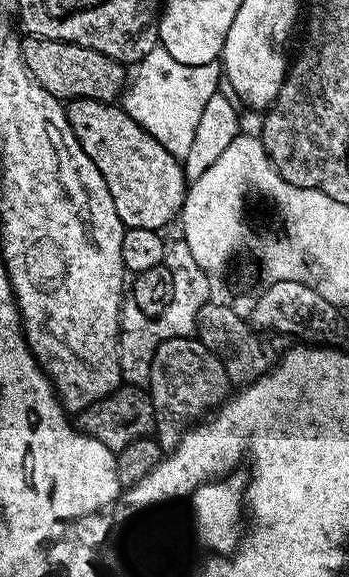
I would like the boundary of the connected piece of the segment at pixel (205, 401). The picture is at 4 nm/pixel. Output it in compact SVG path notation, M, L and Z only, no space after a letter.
M194 336L174 337L162 341L151 357L149 392L155 408L154 436L164 450L170 451L189 427L226 401L229 382L221 359L217 359L217 355L209 351L209 347L205 347Z

